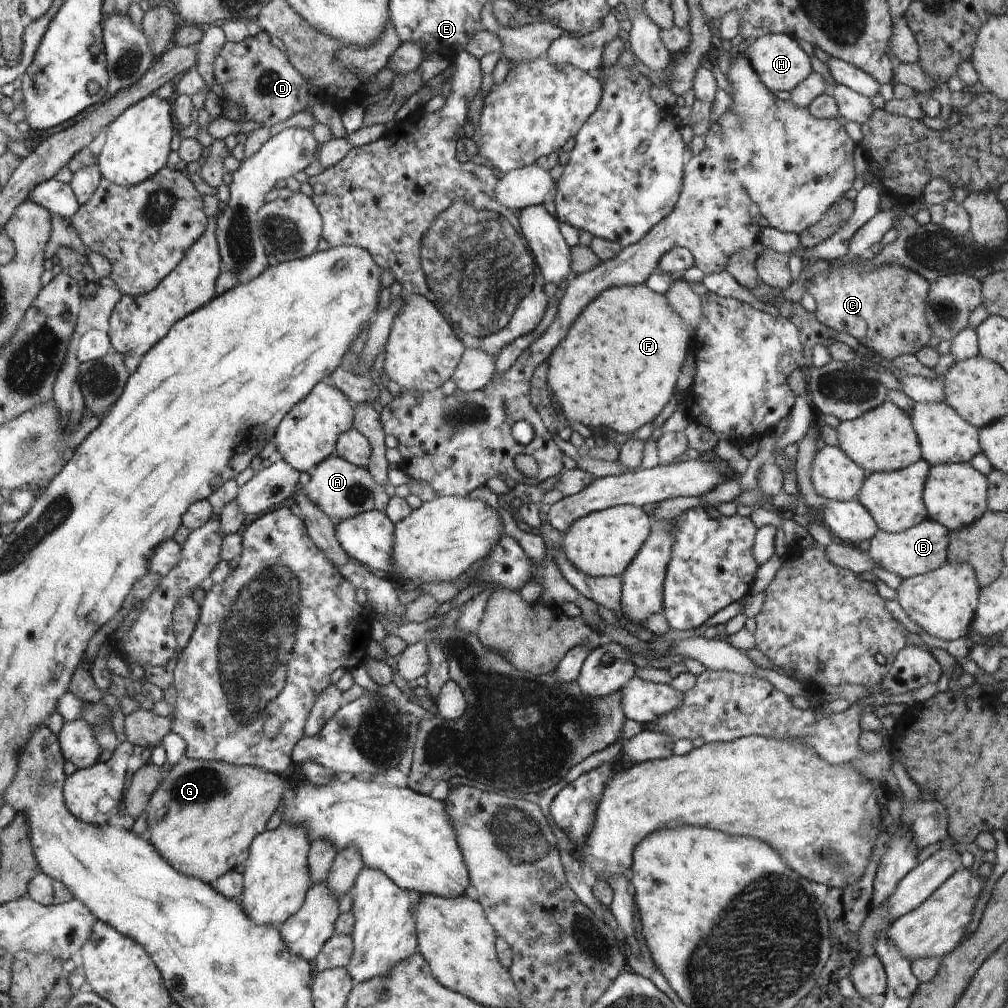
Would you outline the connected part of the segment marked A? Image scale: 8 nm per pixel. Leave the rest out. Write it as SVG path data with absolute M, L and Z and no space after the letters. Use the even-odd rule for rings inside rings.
M332 454L316 466L316 472L310 477L308 484L302 486L302 491L321 508L323 513L326 513L332 520L339 521L372 510L374 488L376 484L374 484L371 471L366 467L359 467L348 462L340 455Z

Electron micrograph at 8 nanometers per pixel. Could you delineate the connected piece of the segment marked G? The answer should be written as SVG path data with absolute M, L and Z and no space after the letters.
M206 759L184 760L168 772L163 770L162 775L162 782L155 788L145 808L148 826L152 832L149 841L157 848L161 857L166 857L177 870L210 884L223 874L230 873L238 864L246 862L251 848L250 842L255 840L254 836L265 831L266 822L282 804L284 794L296 786L296 777L304 777L295 767L282 776L263 768Z

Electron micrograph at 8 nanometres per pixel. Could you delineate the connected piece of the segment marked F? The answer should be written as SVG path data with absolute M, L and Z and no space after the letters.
M634 285L634 286L615 286L604 290L600 293L582 313L579 314L579 318L575 320L574 324L570 328L567 336L563 338L563 341L559 344L558 348L552 352L550 358L548 358L549 367L547 372L548 386L556 402L558 402L560 408L562 408L566 418L572 423L584 424L588 428L598 428L598 426L606 426L606 428L612 428L614 432L618 432L620 437L628 437L632 432L636 432L640 426L644 426L646 422L654 420L660 410L670 402L674 390L676 390L676 380L680 376L680 368L682 368L682 362L686 360L686 354L688 354L688 342L690 342L689 331L686 325L683 324L679 314L676 314L672 307L668 305L666 297L663 294L656 294L652 292L648 286Z

